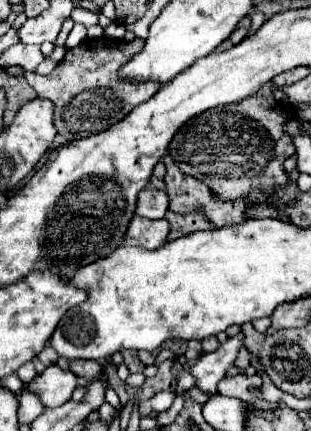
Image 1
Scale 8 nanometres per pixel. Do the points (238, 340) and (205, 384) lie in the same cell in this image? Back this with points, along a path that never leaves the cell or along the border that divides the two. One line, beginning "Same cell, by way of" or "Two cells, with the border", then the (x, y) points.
Same cell, by way of (213, 378)

